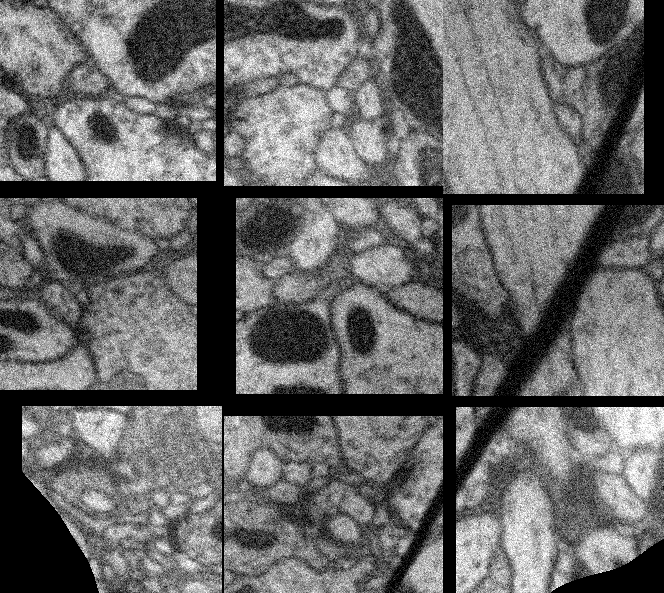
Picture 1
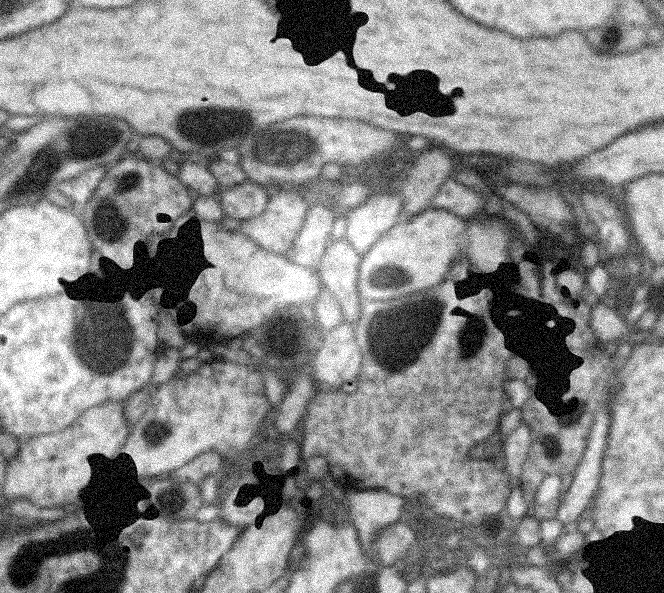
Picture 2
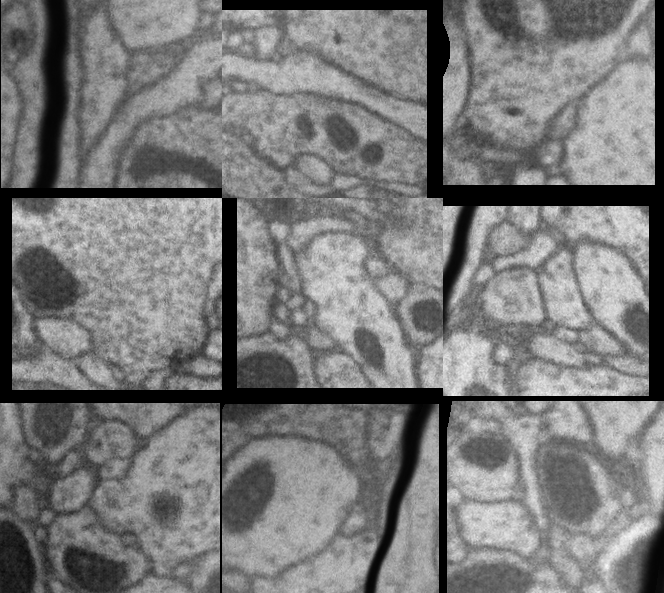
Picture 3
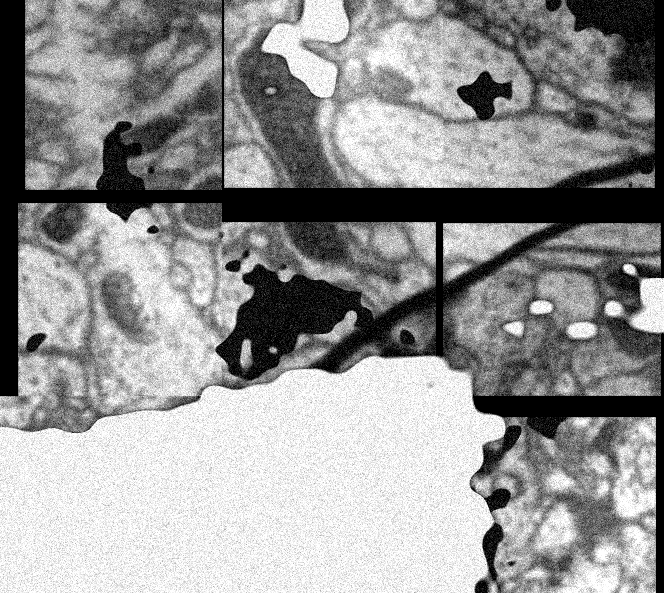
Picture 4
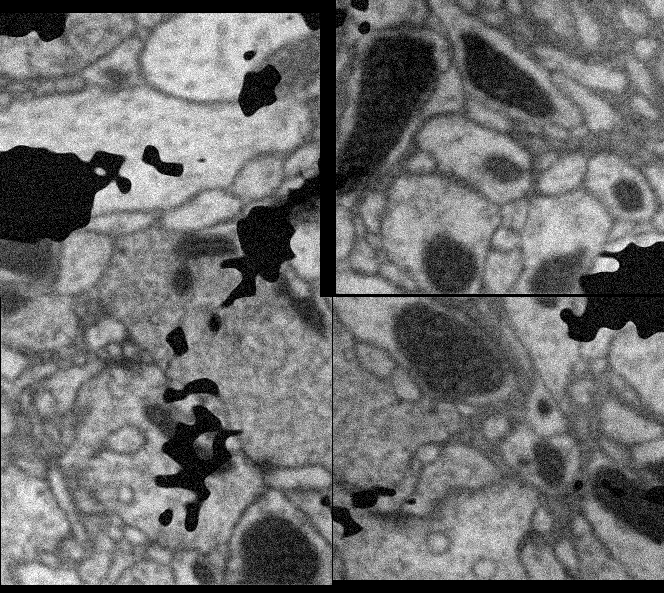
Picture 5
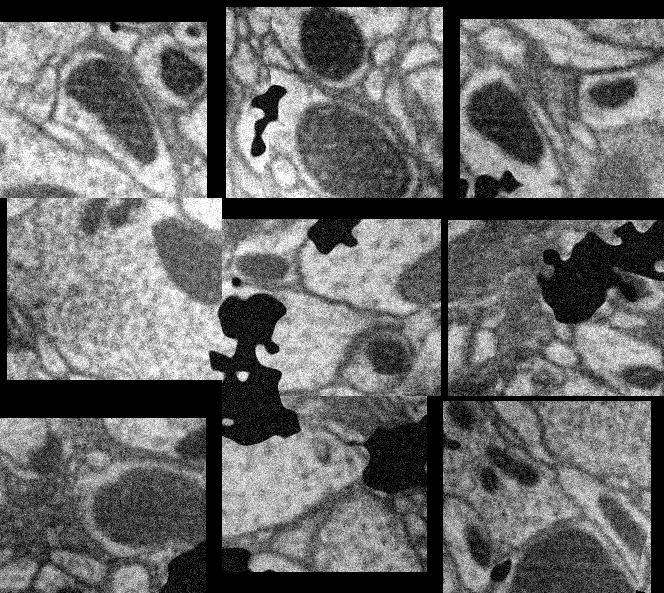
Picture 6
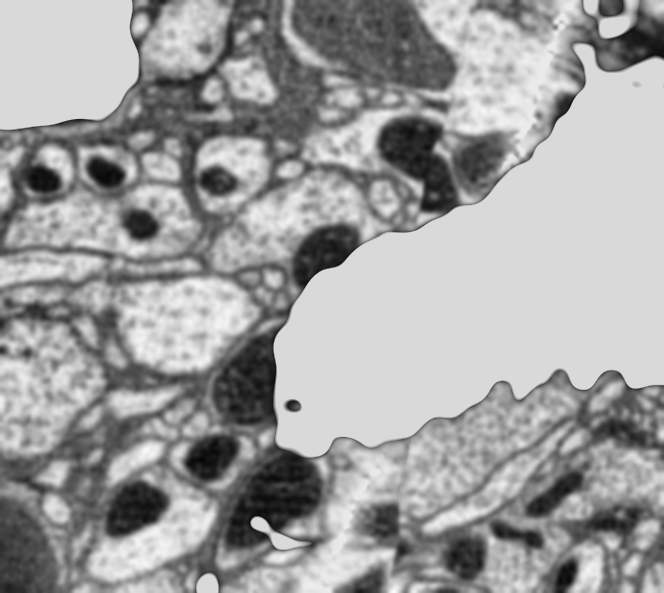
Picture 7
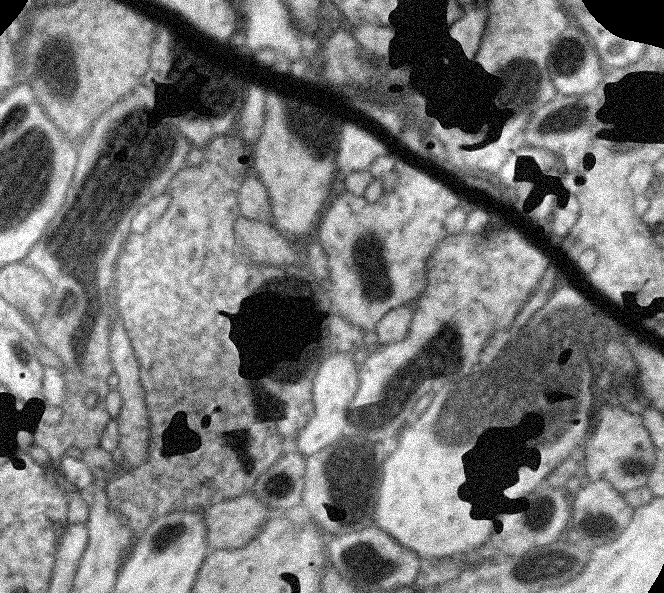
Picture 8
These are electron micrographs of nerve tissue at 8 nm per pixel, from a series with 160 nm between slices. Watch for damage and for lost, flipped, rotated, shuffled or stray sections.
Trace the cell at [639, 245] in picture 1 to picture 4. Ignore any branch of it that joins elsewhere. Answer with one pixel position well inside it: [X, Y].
[414, 1]

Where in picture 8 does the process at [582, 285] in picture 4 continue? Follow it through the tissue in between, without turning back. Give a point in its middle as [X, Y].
[232, 522]

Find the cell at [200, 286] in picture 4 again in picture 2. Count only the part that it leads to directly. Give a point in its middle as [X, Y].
[242, 201]

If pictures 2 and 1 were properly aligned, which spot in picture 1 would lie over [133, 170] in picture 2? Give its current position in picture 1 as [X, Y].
[350, 18]

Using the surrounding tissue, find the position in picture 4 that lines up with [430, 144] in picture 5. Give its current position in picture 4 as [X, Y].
[247, 175]

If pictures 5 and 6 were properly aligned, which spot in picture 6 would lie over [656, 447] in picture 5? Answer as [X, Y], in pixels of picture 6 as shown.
[546, 75]

